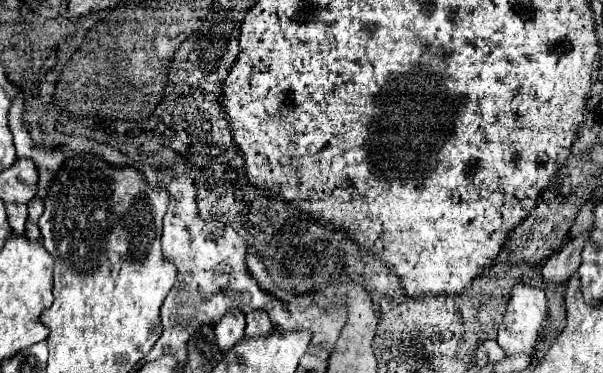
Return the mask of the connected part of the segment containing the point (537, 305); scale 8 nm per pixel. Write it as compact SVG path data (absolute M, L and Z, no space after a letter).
M518 281L510 291L510 301L498 327L500 347L512 353L534 353L534 341L546 315L546 295L540 287Z

